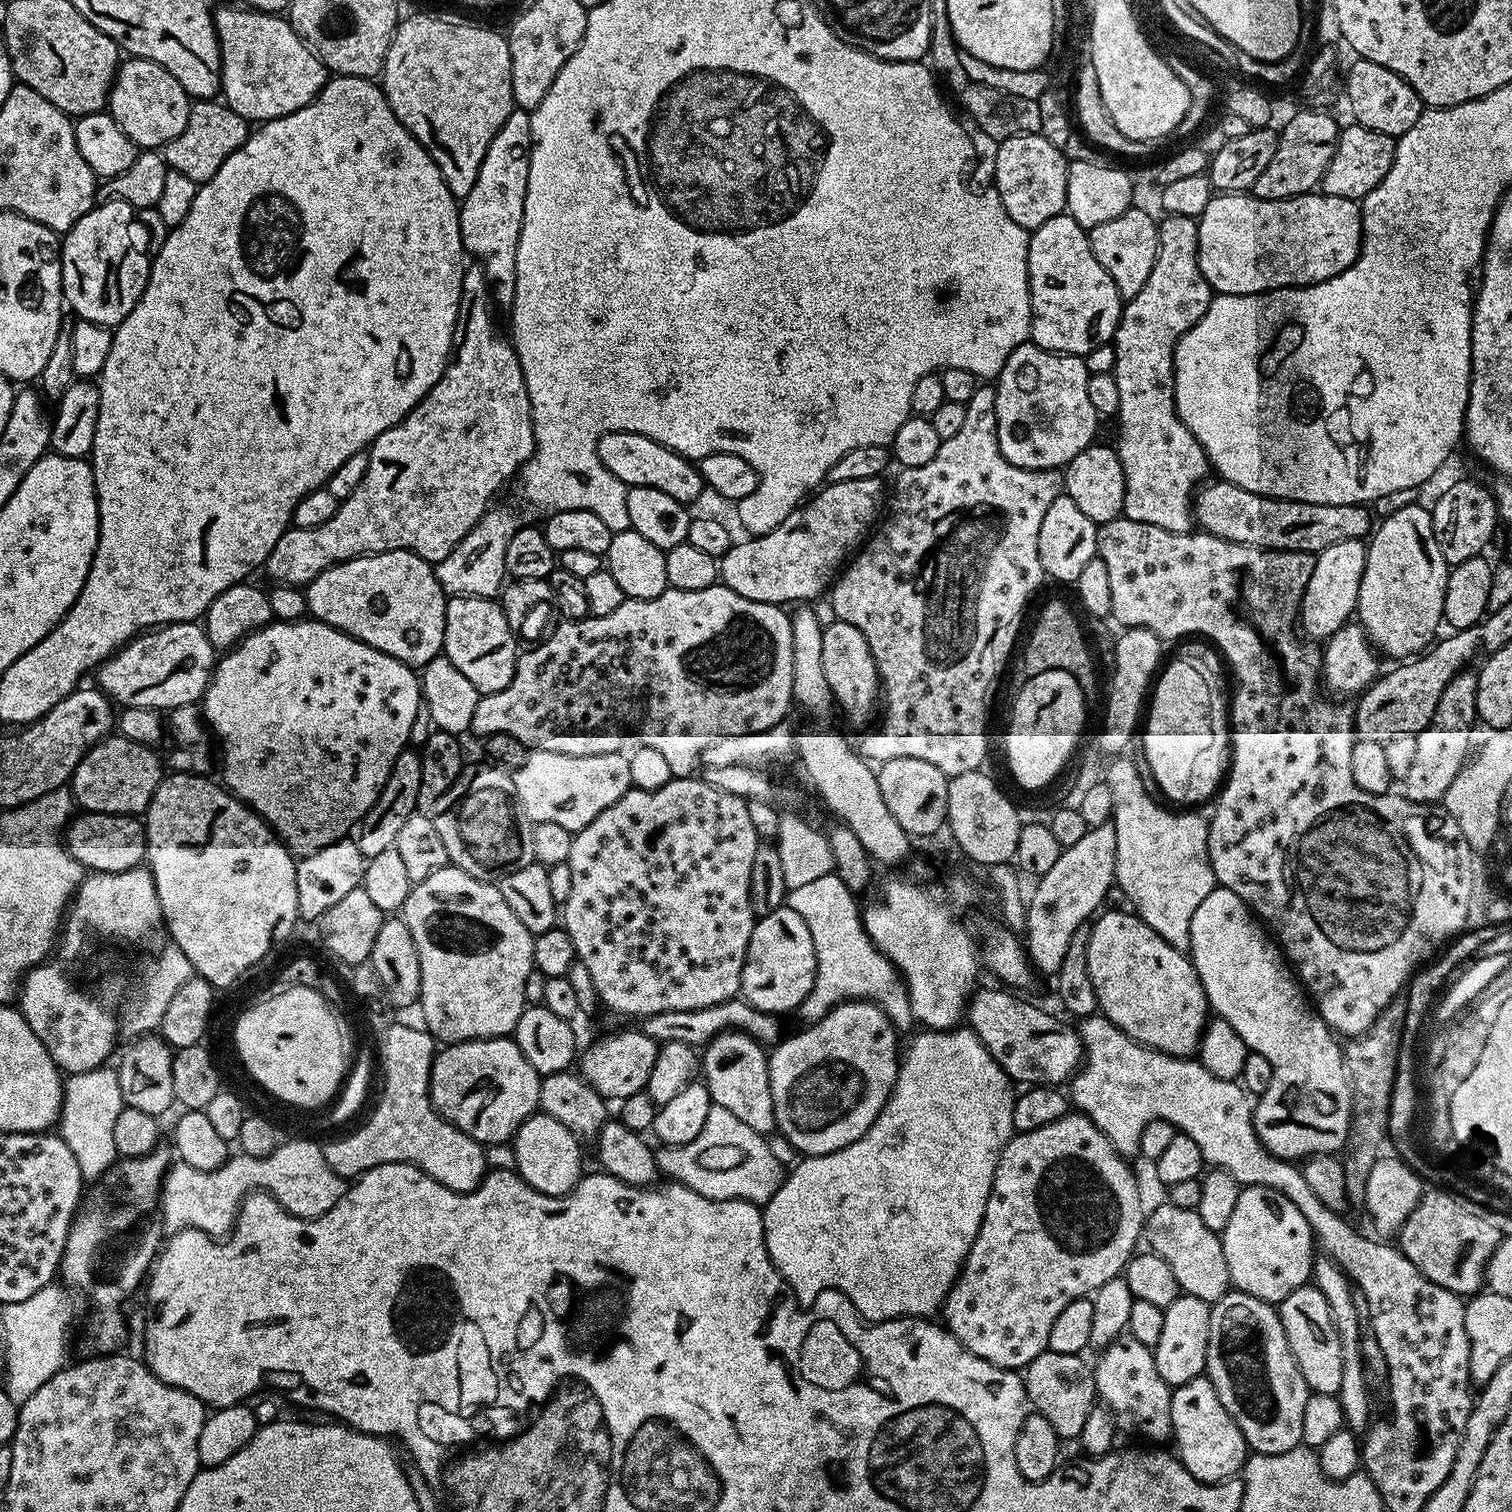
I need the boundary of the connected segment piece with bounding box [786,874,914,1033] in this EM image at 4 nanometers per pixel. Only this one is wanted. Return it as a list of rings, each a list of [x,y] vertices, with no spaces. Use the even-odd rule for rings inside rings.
[[[829,874],[814,882],[807,883],[797,889],[789,891],[786,897],[787,907],[794,910],[806,922],[806,930],[810,930],[810,938],[814,942],[814,954],[816,955],[816,977],[814,986],[807,998],[801,1002],[798,1015],[805,1021],[805,1025],[817,1024],[821,1018],[832,1008],[845,1004],[847,1000],[871,1000],[878,1005],[892,1020],[892,1024],[901,1033],[914,1028],[912,1007],[910,1006],[910,994],[904,984],[904,978],[898,969],[885,958],[874,946],[874,942],[866,934],[861,905],[856,905],[857,897],[835,874]]]

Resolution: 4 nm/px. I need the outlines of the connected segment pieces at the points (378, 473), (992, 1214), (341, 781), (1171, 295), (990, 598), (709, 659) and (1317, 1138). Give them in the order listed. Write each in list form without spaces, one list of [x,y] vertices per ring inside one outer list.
[[[472,266],[465,267],[462,294],[460,295],[460,305],[458,306],[458,318],[456,319],[456,329],[452,339],[454,351],[443,376],[410,409],[402,422],[398,422],[390,430],[382,433],[367,449],[368,465],[366,466],[366,474],[362,478],[362,482],[358,482],[358,486],[354,486],[352,493],[340,501],[338,510],[334,514],[334,518],[330,518],[330,522],[322,522],[322,526],[314,526],[313,528],[289,526],[282,534],[282,538],[278,538],[274,550],[270,550],[266,561],[269,578],[276,580],[272,582],[280,586],[306,586],[315,576],[322,574],[322,570],[326,570],[330,566],[353,560],[359,556],[370,556],[374,552],[389,552],[390,550],[406,550],[407,552],[418,554],[418,558],[428,561],[433,566],[441,564],[450,554],[450,550],[454,550],[454,546],[458,546],[458,542],[462,542],[462,538],[466,538],[466,534],[470,534],[472,527],[484,517],[484,513],[488,511],[490,505],[495,501],[492,499],[499,494],[500,487],[511,476],[513,479],[529,458],[532,457],[532,451],[536,449],[534,426],[532,425],[532,407],[530,406],[532,394],[526,390],[526,378],[522,374],[522,366],[518,362],[518,354],[516,349],[512,347],[511,339],[505,333],[503,336],[496,329],[495,322],[492,321],[492,308],[488,305],[488,288],[490,289],[490,284],[484,275],[483,268],[479,266],[473,266],[473,268]]]
[[[1076,1110],[1069,1111],[1068,1115],[1060,1118],[1058,1122],[1050,1122],[1038,1130],[1016,1132],[1013,1135],[1000,1155],[982,1226],[970,1246],[968,1257],[964,1259],[960,1276],[942,1305],[942,1317],[944,1316],[945,1320],[943,1323],[948,1331],[958,1338],[958,1342],[966,1346],[966,1350],[999,1368],[1023,1370],[1030,1362],[1034,1362],[1034,1358],[1038,1358],[1038,1354],[1048,1351],[1054,1320],[1058,1318],[1058,1314],[1062,1314],[1062,1310],[1066,1310],[1066,1306],[1070,1306],[1070,1302],[1091,1297],[1104,1283],[1123,1273],[1128,1261],[1137,1251],[1136,1243],[1139,1240],[1141,1243],[1142,1233],[1146,1228],[1146,1207],[1144,1208],[1143,1202],[1140,1201],[1140,1188],[1136,1185],[1136,1176],[1128,1164],[1131,1163],[1120,1155],[1120,1151],[1106,1138],[1106,1134],[1102,1134],[1102,1130],[1098,1130],[1098,1126],[1094,1126],[1088,1116]]]
[[[305,618],[276,620],[267,624],[265,628],[249,631],[243,640],[227,649],[217,659],[216,667],[212,670],[208,689],[204,691],[202,697],[202,711],[204,722],[218,745],[218,768],[220,764],[221,770],[224,771],[223,787],[239,800],[243,800],[252,811],[257,812],[288,847],[293,857],[303,858],[345,839],[351,833],[348,831],[352,827],[353,831],[363,821],[366,813],[372,809],[374,802],[380,797],[380,791],[384,788],[386,778],[392,773],[398,754],[405,751],[409,743],[410,728],[421,701],[422,684],[417,673],[409,665],[390,658],[390,654],[382,654],[366,646],[361,640],[354,639],[350,634],[334,626],[323,624],[321,620]]]
[[[1165,215],[1159,221],[1160,229],[1160,249],[1154,262],[1154,270],[1150,270],[1150,278],[1146,278],[1146,286],[1138,290],[1138,294],[1132,300],[1123,305],[1120,321],[1116,327],[1114,337],[1114,347],[1116,350],[1116,364],[1114,377],[1116,376],[1116,404],[1120,407],[1120,437],[1114,441],[1116,453],[1120,456],[1122,470],[1126,478],[1126,498],[1124,499],[1123,515],[1134,522],[1146,522],[1150,526],[1162,526],[1162,530],[1171,532],[1191,532],[1194,528],[1194,497],[1198,489],[1205,483],[1204,475],[1210,472],[1208,455],[1204,452],[1204,447],[1190,434],[1190,430],[1182,422],[1182,418],[1176,414],[1176,391],[1174,390],[1174,350],[1176,343],[1206,314],[1214,295],[1212,287],[1206,282],[1202,270],[1198,266],[1198,223],[1191,216],[1169,216]]]
[[[977,386],[974,398],[970,398],[970,402],[966,404],[966,422],[958,429],[958,434],[954,434],[954,438],[940,441],[938,454],[934,454],[934,458],[930,458],[926,466],[905,468],[899,474],[901,476],[896,480],[896,493],[893,496],[891,493],[890,496],[892,509],[889,510],[888,517],[887,512],[883,517],[884,525],[882,520],[871,539],[851,557],[850,563],[831,585],[831,615],[862,630],[880,675],[884,717],[880,720],[880,729],[877,732],[863,733],[865,736],[861,738],[860,744],[858,743],[860,755],[869,762],[883,762],[894,758],[922,758],[922,762],[938,766],[938,770],[942,770],[945,776],[951,778],[977,771],[983,765],[980,763],[988,756],[988,736],[984,733],[988,728],[988,695],[996,684],[996,675],[1003,670],[1004,663],[1016,644],[1016,627],[1020,624],[1020,615],[1023,614],[1028,599],[1039,590],[1040,583],[1045,583],[1044,567],[1038,558],[1038,530],[1042,530],[1042,518],[1046,515],[1046,510],[1050,510],[1050,502],[1054,502],[1054,498],[1058,498],[1064,492],[1064,477],[1054,468],[1035,472],[1006,462],[996,437],[996,389],[992,386]]]
[[[723,582],[711,584],[706,590],[678,590],[677,588],[667,587],[662,594],[658,594],[649,600],[634,600],[625,598],[622,606],[618,606],[618,610],[614,610],[614,614],[606,614],[605,616],[587,615],[582,620],[564,620],[552,632],[552,637],[545,644],[540,644],[537,648],[532,648],[529,652],[521,651],[516,658],[516,669],[514,670],[514,678],[510,682],[510,686],[506,686],[506,690],[498,690],[489,696],[481,695],[478,706],[474,706],[474,718],[472,719],[471,731],[477,732],[480,736],[509,736],[512,740],[517,740],[520,744],[525,744],[525,749],[534,752],[549,752],[550,754],[570,754],[571,756],[597,756],[598,754],[614,754],[615,752],[624,752],[627,749],[627,744],[639,745],[642,748],[650,750],[658,750],[658,754],[662,754],[662,758],[666,758],[666,766],[670,766],[673,777],[688,778],[693,775],[695,768],[701,767],[700,755],[706,750],[706,746],[710,746],[712,742],[718,739],[719,736],[730,736],[738,734],[746,734],[747,732],[761,732],[762,730],[770,730],[775,724],[781,723],[785,719],[784,715],[788,712],[788,707],[793,707],[792,687],[794,686],[794,638],[791,634],[792,621],[789,613],[785,611],[779,604],[767,604],[766,602],[754,602],[750,598],[742,598],[742,594],[734,594],[734,590],[730,590]]]
[[[1217,886],[1213,892],[1206,894],[1206,898],[1199,904],[1198,910],[1194,910],[1194,918],[1190,922],[1190,959],[1196,967],[1198,978],[1202,982],[1205,994],[1208,996],[1211,1011],[1219,1019],[1230,1022],[1230,1026],[1234,1026],[1234,1030],[1238,1030],[1238,1034],[1245,1046],[1253,1052],[1262,1054],[1262,1058],[1266,1058],[1266,1062],[1270,1062],[1272,1067],[1270,1086],[1266,1086],[1266,1090],[1255,1101],[1252,1110],[1254,1130],[1265,1150],[1277,1156],[1279,1160],[1291,1160],[1293,1162],[1303,1162],[1314,1156],[1331,1156],[1339,1153],[1339,1148],[1341,1151],[1347,1145],[1352,1130],[1352,1081],[1348,1079],[1345,1049],[1342,1044],[1340,1048],[1339,1042],[1341,1043],[1341,1041],[1337,1039],[1332,1029],[1328,1027],[1328,1024],[1310,1003],[1305,989],[1298,983],[1293,969],[1286,963],[1277,941],[1269,935],[1265,925],[1257,919],[1252,909],[1242,902],[1242,898],[1238,898],[1238,894],[1234,894],[1234,890],[1226,890]]]

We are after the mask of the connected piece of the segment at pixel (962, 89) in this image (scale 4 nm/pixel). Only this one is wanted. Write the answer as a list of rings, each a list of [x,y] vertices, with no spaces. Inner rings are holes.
[[[943,6],[932,9],[932,33],[930,34],[930,46],[928,56],[933,69],[944,71],[948,84],[956,88],[956,96],[964,103],[966,111],[972,115],[972,120],[989,136],[993,142],[999,142],[1011,136],[1034,136],[1042,130],[1042,110],[1039,100],[1030,98],[1018,98],[1015,94],[1004,93],[1002,90],[992,89],[990,86],[969,83],[966,71],[959,65],[959,58],[952,54],[949,60],[944,60],[944,40],[952,40],[952,27],[948,12]]]

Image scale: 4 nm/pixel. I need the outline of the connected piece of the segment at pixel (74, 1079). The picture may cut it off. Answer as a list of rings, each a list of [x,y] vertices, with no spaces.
[[[101,1066],[89,1072],[77,1072],[64,1080],[64,1106],[60,1111],[58,1121],[59,1135],[64,1137],[66,1146],[78,1158],[78,1170],[82,1170],[85,1181],[92,1182],[100,1175],[107,1173],[112,1165],[117,1163],[118,1157],[114,1146],[114,1118],[118,1118],[120,1109],[125,1107],[122,1098],[122,1086],[116,1077],[117,1069],[112,1066]]]

